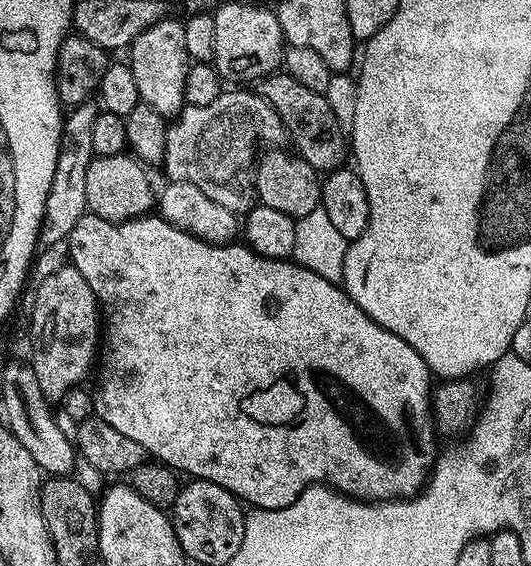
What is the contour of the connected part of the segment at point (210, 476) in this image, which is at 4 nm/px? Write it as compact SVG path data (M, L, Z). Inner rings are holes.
M150 214L137 220L126 220L122 224L108 222L99 216L84 215L80 218L80 222L76 222L76 230L72 230L68 241L69 248L69 263L73 264L76 270L80 270L80 274L84 274L84 282L88 282L88 286L92 286L92 294L98 300L100 316L104 321L104 331L100 336L100 367L97 369L97 372L99 371L98 389L93 389L92 392L94 397L94 416L99 420L108 422L108 426L113 426L114 429L120 430L120 434L132 438L132 442L136 442L146 451L147 457L153 458L157 463L164 464L168 468L173 468L179 474L187 472L187 477L195 480L207 480L216 486L224 486L224 490L228 490L234 496L237 496L239 501L245 502L247 505L250 503L250 506L254 508L283 508L292 502L296 502L296 498L300 498L300 494L304 489L316 484L325 484L333 488L335 492L341 492L344 496L367 502L409 498L418 495L422 491L428 479L428 470L435 467L436 455L434 456L434 451L438 448L437 442L434 441L436 425L432 407L432 383L430 384L432 373L430 367L424 362L424 358L420 358L420 354L416 354L416 350L412 350L412 346L408 346L408 342L404 342L404 338L396 338L396 334L384 330L375 320L368 318L368 314L364 314L364 310L360 310L356 306L356 302L346 292L345 287L328 282L328 278L320 278L320 274L312 274L312 270L295 264L293 259L273 260L272 258L258 256L242 242L209 244L203 240L197 240L192 234L172 227L167 220L163 220L157 214Z

